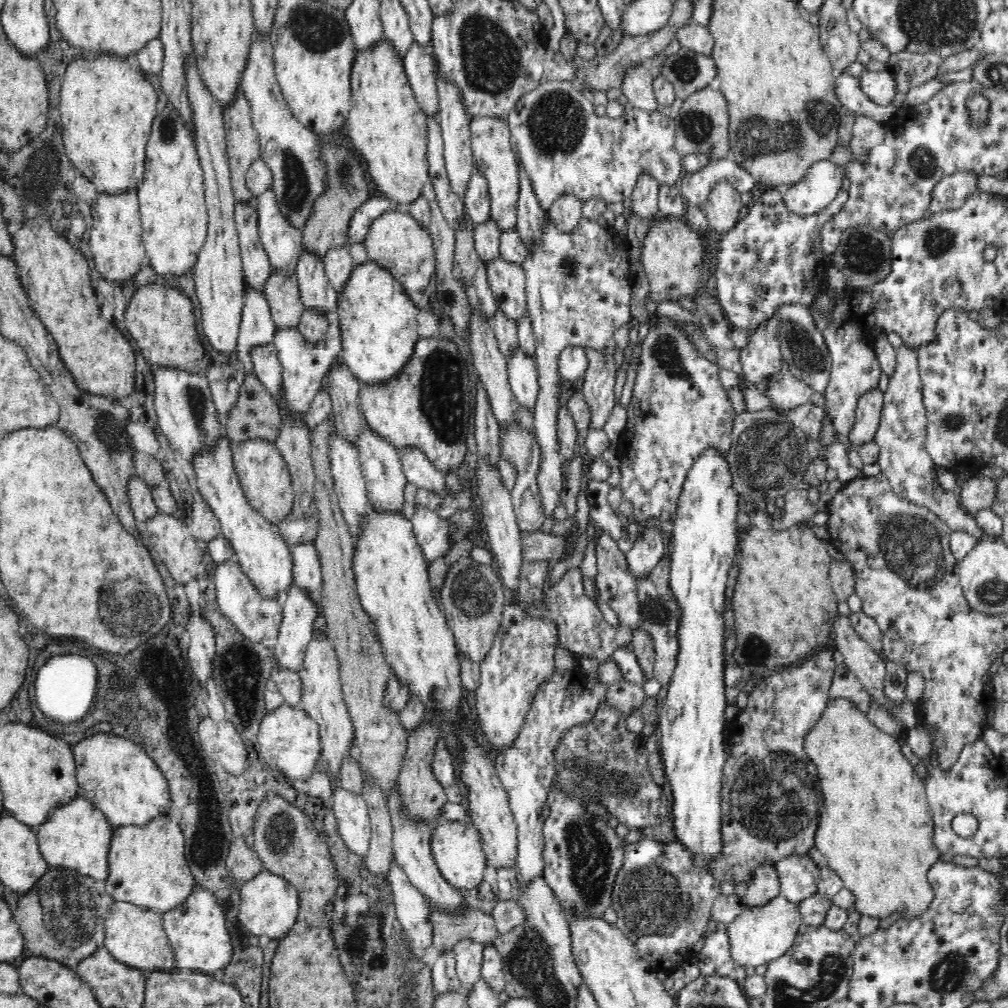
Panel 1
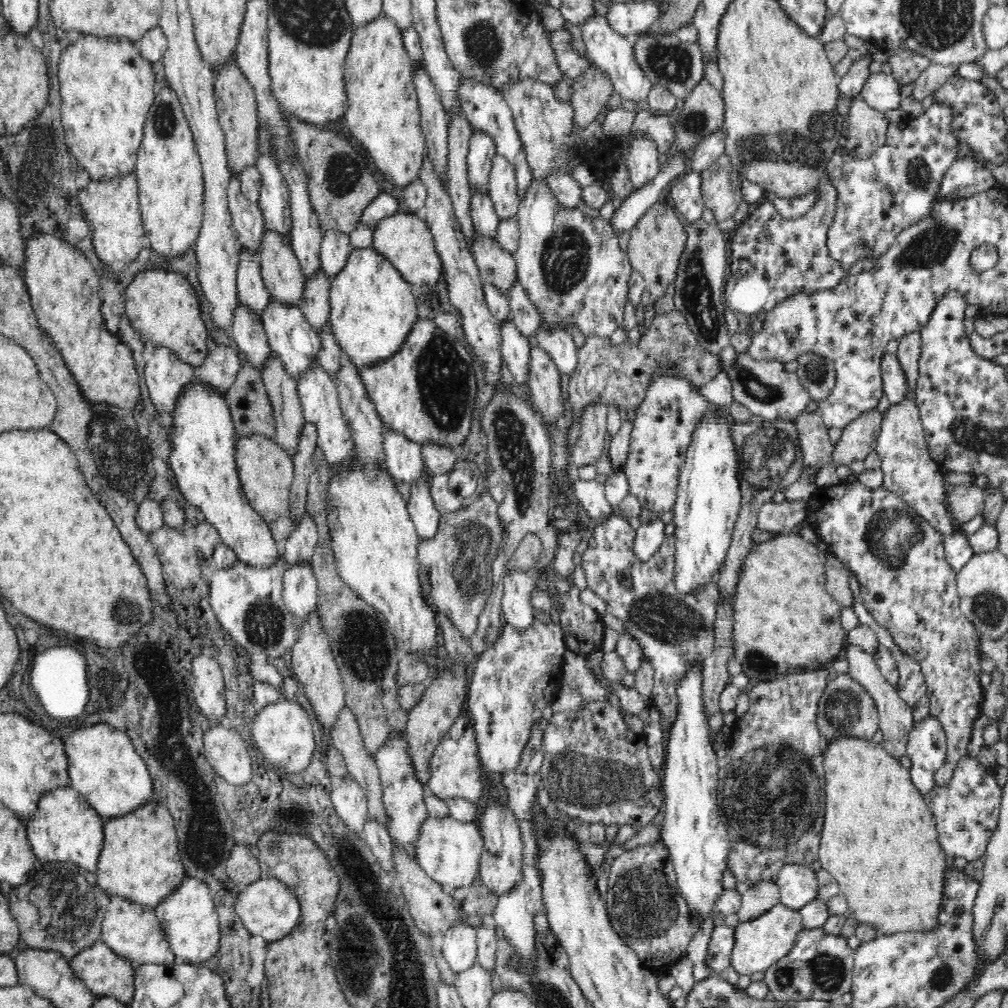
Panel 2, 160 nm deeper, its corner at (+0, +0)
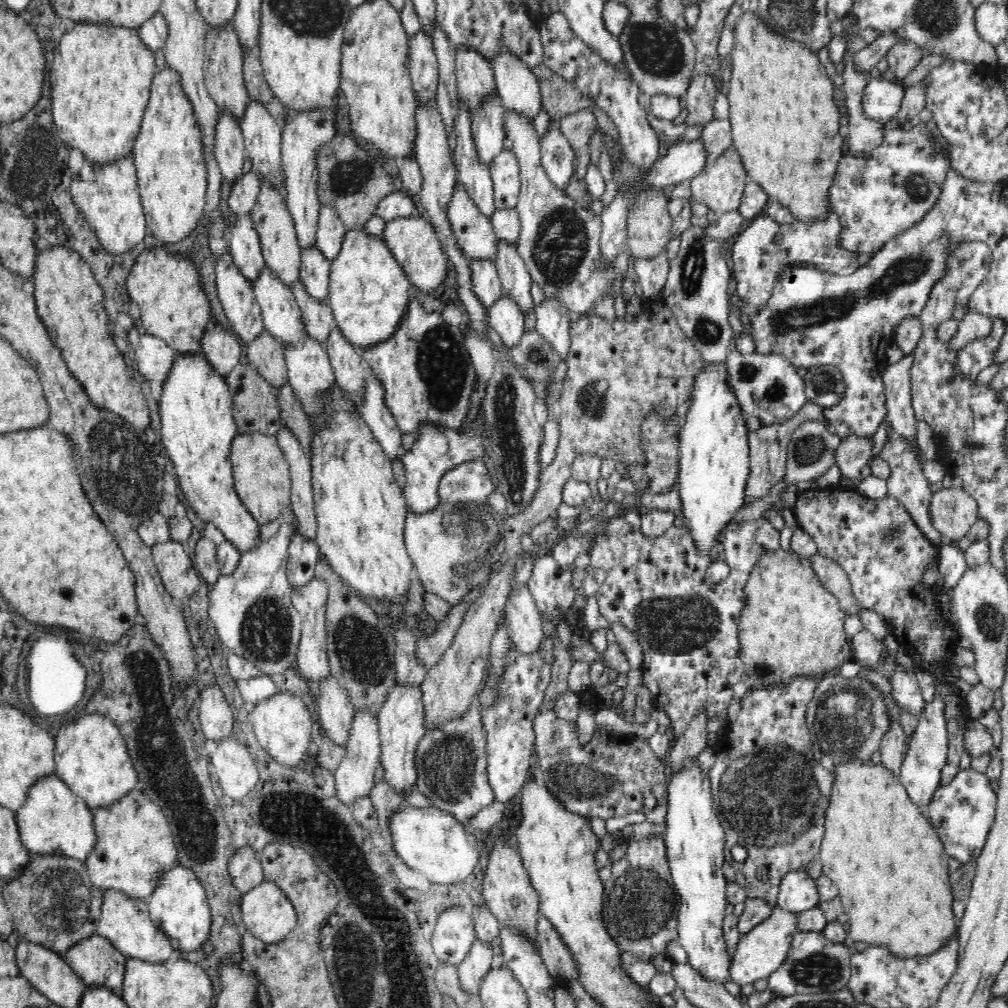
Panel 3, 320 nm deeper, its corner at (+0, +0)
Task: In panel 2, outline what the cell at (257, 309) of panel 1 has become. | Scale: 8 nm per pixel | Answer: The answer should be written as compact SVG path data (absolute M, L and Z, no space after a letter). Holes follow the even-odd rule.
M241 248L236 278L239 302L261 316L268 307L271 296L259 269L257 253L252 253L250 248Z

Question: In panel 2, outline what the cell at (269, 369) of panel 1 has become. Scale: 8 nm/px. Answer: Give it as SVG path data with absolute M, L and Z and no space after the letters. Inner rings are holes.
M238 300L237 307L233 310L233 324L229 332L238 344L237 348L246 354L247 361L258 369L262 368L268 360L271 346L260 314Z

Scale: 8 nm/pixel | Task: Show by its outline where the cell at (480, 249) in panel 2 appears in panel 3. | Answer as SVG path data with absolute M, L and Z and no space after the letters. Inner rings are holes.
M460 182L453 187L453 199L450 199L446 216L454 239L470 257L492 262L497 259L498 238L491 217L478 210Z

